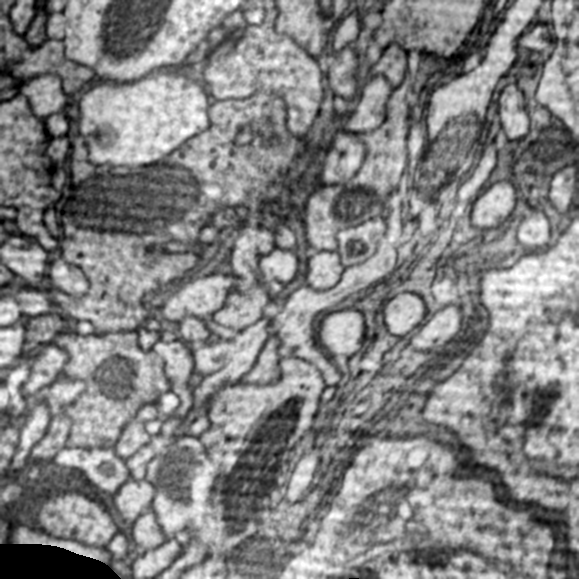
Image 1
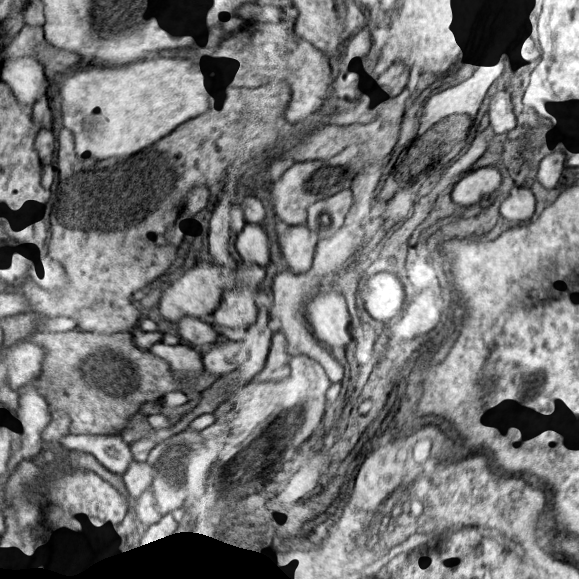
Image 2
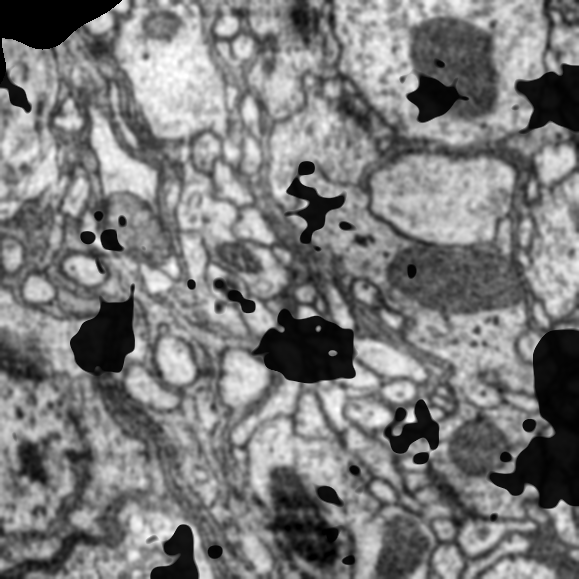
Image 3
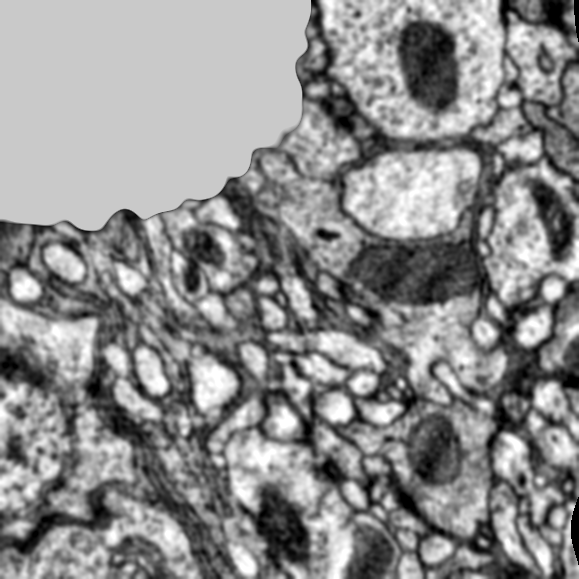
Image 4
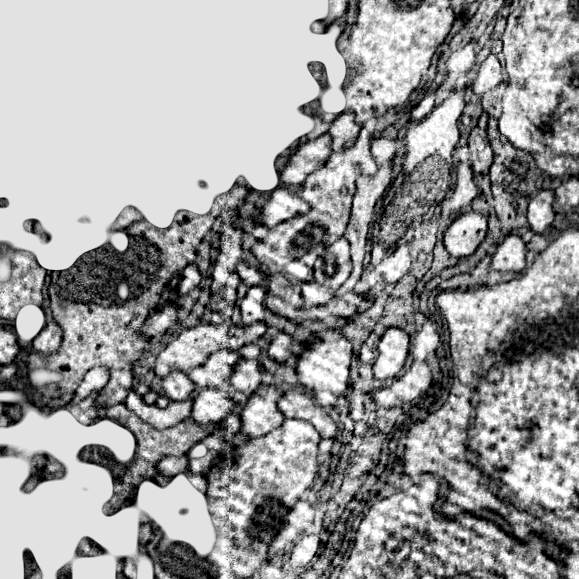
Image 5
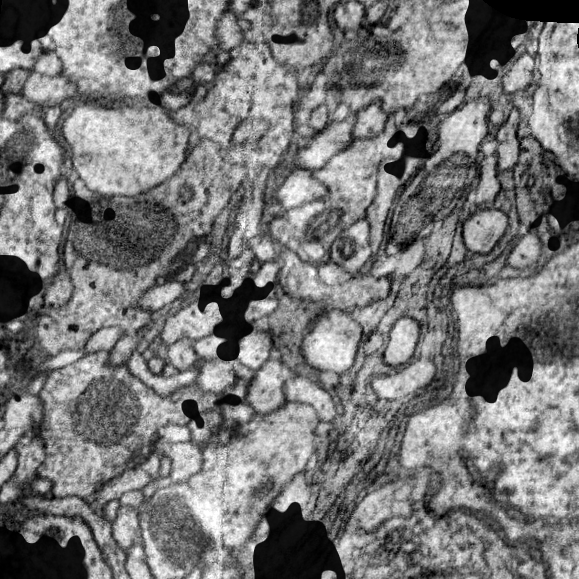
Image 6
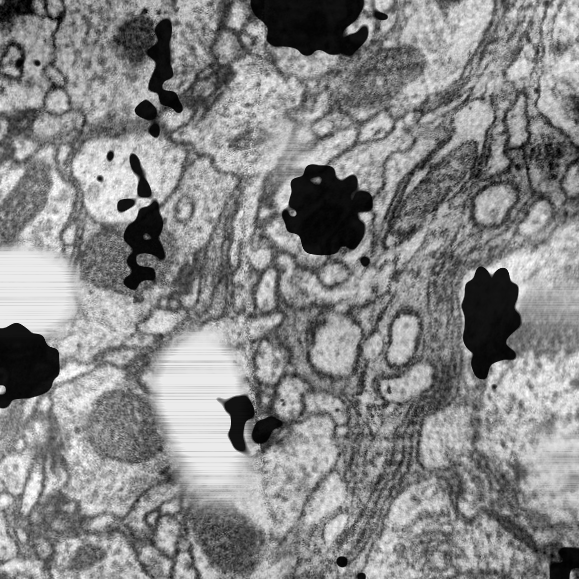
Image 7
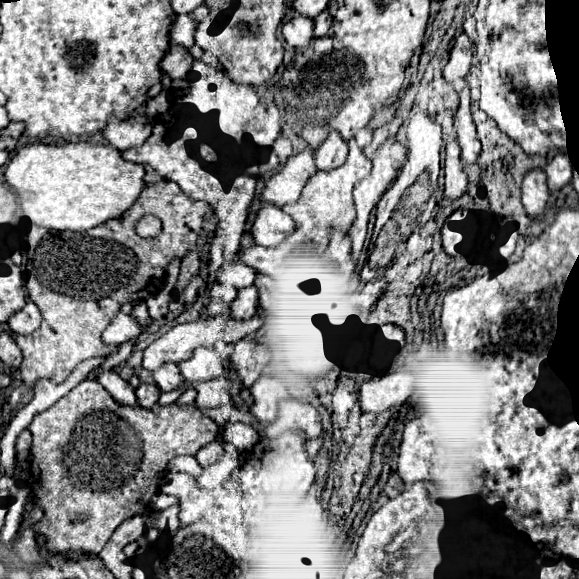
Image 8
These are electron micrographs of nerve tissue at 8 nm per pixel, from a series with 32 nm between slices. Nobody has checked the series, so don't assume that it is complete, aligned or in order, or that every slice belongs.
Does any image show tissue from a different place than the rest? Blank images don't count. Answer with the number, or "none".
none

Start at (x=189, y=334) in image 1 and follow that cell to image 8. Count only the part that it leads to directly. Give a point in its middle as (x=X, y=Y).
(x=168, y=379)

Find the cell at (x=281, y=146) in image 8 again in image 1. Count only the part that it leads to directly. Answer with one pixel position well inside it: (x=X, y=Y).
(x=343, y=78)

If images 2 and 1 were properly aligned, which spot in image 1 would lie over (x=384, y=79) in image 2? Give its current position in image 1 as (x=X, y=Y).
(x=379, y=67)

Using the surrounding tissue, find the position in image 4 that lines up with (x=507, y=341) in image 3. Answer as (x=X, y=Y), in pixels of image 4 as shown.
(x=459, y=332)

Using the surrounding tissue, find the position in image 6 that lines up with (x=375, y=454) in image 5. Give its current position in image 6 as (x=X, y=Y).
(x=374, y=441)

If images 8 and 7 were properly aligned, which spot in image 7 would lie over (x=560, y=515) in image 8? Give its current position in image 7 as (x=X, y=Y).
(x=565, y=522)

